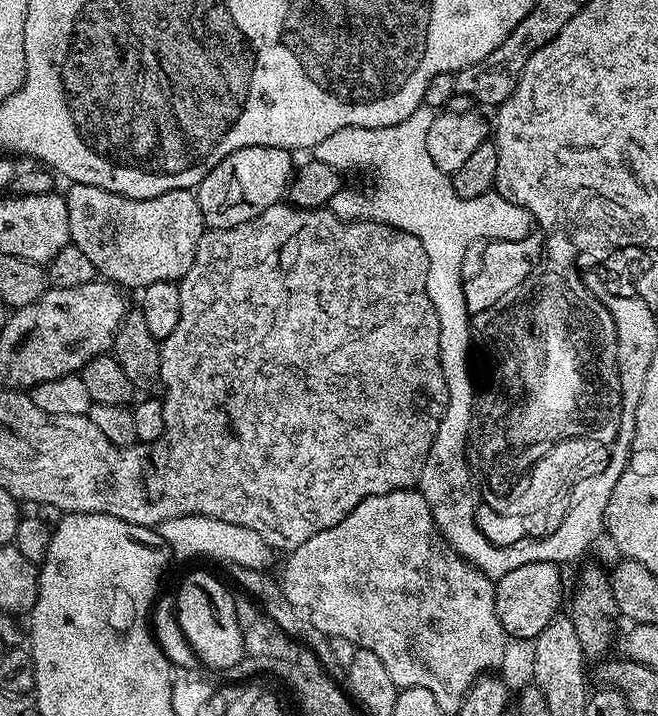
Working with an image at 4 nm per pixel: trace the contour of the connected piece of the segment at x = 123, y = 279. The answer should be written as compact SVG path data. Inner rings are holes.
M72 184L69 189L69 192L66 192L66 199L68 201L68 213L70 214L71 243L76 244L78 250L82 250L82 254L86 254L86 258L90 258L90 262L94 262L97 273L103 279L124 290L129 290L128 288L143 290L143 288L150 286L154 282L166 282L167 280L179 282L188 273L190 266L194 262L194 254L198 250L198 242L204 237L206 231L206 225L202 218L202 206L198 206L198 198L193 189L179 188L178 190L170 190L166 194L158 194L154 198L146 198L145 200L126 198L125 196L114 194L110 190L102 190L98 186L86 186L85 184Z

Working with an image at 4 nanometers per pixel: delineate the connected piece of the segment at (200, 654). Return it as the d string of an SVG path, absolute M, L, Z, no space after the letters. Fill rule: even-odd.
M192 572L181 582L176 592L176 620L184 635L183 643L193 648L203 667L220 670L234 666L246 655L238 614L234 610L236 596L228 593L229 585L225 584L208 572Z

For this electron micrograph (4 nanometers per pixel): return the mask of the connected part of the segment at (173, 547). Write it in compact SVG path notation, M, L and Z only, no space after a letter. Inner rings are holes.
M183 516L170 518L158 526L158 531L169 553L180 560L192 560L195 556L205 556L208 560L221 560L224 566L237 564L250 570L265 571L274 556L273 549L267 542L258 538L254 530L246 530L246 526L234 526L230 522L222 522L209 516Z

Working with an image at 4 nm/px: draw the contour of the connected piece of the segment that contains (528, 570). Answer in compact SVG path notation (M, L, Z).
M526 562L526 566L518 566L495 581L498 622L502 622L505 636L513 641L531 642L550 626L552 617L561 611L560 599L564 596L564 580L560 572L561 565L554 562Z

